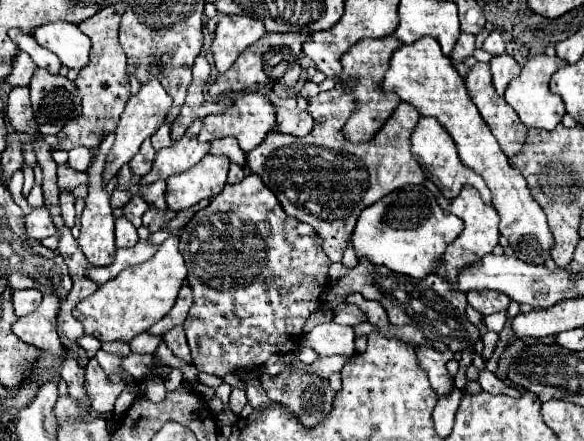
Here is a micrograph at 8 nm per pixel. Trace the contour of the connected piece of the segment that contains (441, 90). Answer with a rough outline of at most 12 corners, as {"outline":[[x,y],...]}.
{"outline":[[433,37],[401,45],[383,89],[435,117],[491,189],[513,255],[545,263],[555,245]]}

